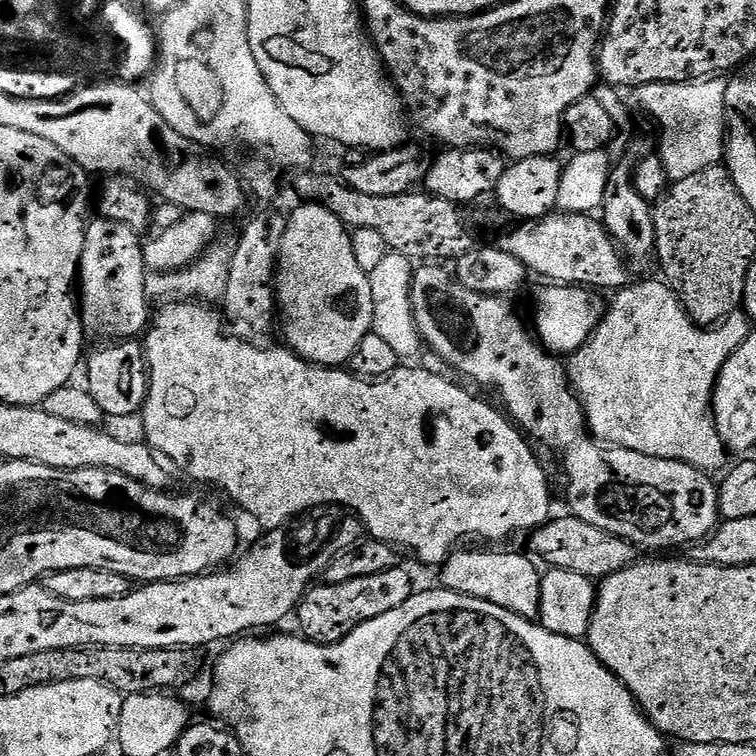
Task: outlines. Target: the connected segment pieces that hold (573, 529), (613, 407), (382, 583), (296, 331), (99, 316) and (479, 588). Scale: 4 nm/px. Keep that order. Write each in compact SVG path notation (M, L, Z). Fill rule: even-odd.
M571 514L558 516L549 519L548 523L535 529L530 536L533 548L531 551L541 561L544 559L545 565L562 570L574 570L578 574L588 576L594 582L599 582L605 576L636 563L638 559L637 545L623 540L621 536L610 534L606 530L598 530L598 526L590 526L590 522L582 522L577 516Z
M657 280L642 281L637 286L636 292L620 290L615 293L616 301L610 304L605 311L603 320L600 321L600 325L596 327L587 344L583 344L578 351L571 353L566 364L568 383L571 384L572 389L580 398L581 404L584 405L584 417L588 419L588 431L605 445L629 448L635 452L648 452L654 458L670 458L678 462L686 462L695 468L713 470L712 468L721 467L720 469L723 469L726 449L720 432L716 429L716 417L712 415L712 391L716 388L716 380L720 376L722 366L730 358L730 354L734 354L734 350L738 350L738 346L742 346L742 342L746 342L750 331L750 321L743 314L733 314L720 321L718 326L698 326L689 318L688 311L681 305L680 297L672 291L667 283Z
M397 566L381 574L369 574L367 578L350 578L350 582L316 582L296 605L294 620L300 623L299 631L307 639L315 640L318 644L334 644L362 626L362 622L370 622L370 618L397 609L414 594L415 588L411 574L404 566Z
M304 202L290 212L288 216L288 225L286 226L286 234L282 238L282 250L280 251L280 262L276 270L276 295L278 297L278 308L282 313L282 324L284 320L284 336L287 347L291 348L296 355L307 360L309 364L323 364L326 368L339 368L347 365L351 361L352 355L358 350L358 346L362 346L362 338L366 338L368 333L372 331L372 323L374 322L374 294L370 290L370 282L368 281L368 273L358 266L355 258L354 246L349 229L334 214L330 214L330 210L325 208L323 204L314 204Z
M103 218L94 220L84 230L84 249L78 273L78 307L85 329L91 335L93 332L96 336L112 336L108 338L116 342L139 337L150 324L150 311L148 312L150 297L146 290L150 271L144 261L144 244L142 239L140 240L141 233L122 222Z
M453 551L439 569L440 580L444 583L441 585L447 591L494 602L494 606L502 606L528 620L536 620L539 617L542 572L541 569L536 569L537 561L531 555L523 556L520 552L460 551Z

